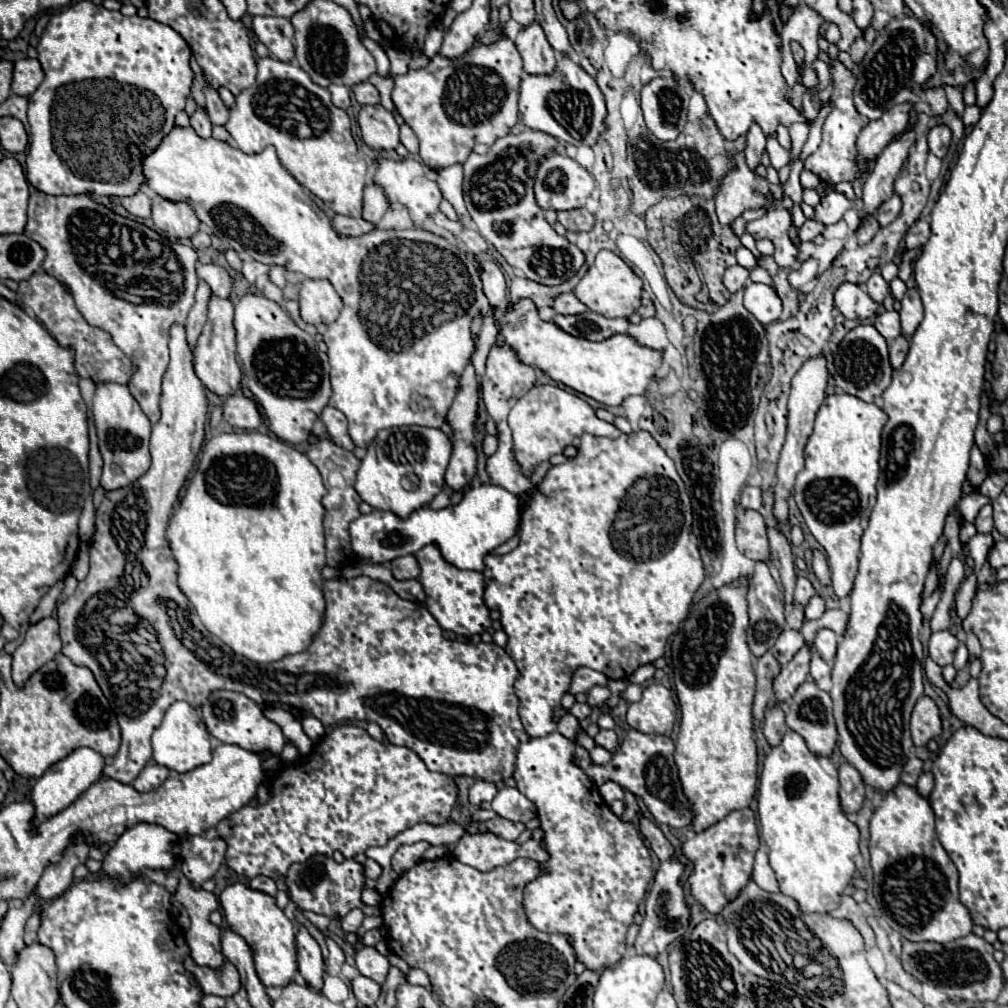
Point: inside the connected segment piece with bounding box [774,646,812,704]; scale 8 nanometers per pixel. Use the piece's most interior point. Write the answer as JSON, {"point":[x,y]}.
{"point":[794,673]}

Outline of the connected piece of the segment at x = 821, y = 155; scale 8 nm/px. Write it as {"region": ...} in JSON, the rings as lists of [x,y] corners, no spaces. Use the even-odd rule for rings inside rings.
{"region":[[[838,62],[832,70],[832,80],[834,80],[834,92],[832,92],[832,100],[834,100],[834,108],[828,114],[824,128],[822,128],[822,144],[820,148],[806,158],[804,168],[812,170],[818,178],[828,180],[828,182],[852,182],[854,178],[858,178],[862,174],[862,170],[868,168],[868,164],[858,164],[856,162],[856,138],[858,132],[862,130],[864,122],[858,114],[858,110],[854,108],[854,98],[852,98],[852,90],[856,84],[856,76],[842,64]]]}

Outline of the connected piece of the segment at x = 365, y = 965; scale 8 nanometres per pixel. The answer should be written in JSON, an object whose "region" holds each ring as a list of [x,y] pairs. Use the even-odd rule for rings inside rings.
{"region":[[[360,948],[356,952],[356,968],[360,970],[362,976],[366,978],[372,978],[374,982],[382,984],[386,980],[386,974],[388,974],[388,968],[390,968],[390,962],[386,956],[382,956],[376,948]]]}

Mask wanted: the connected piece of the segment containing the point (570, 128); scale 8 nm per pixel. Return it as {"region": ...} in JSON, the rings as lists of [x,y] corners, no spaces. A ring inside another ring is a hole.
{"region":[[[558,56],[552,76],[524,76],[520,84],[518,110],[524,114],[524,124],[560,138],[566,144],[594,146],[606,132],[606,100],[596,80],[588,76],[570,56]]]}

